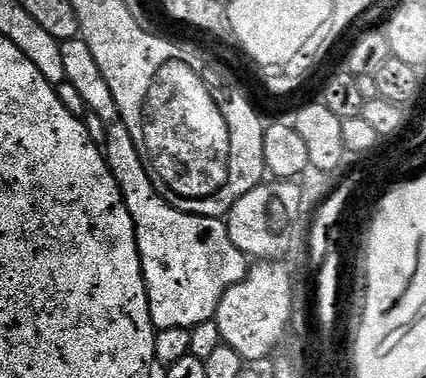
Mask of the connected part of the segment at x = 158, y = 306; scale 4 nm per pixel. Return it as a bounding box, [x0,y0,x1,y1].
[61,38,250,330]

